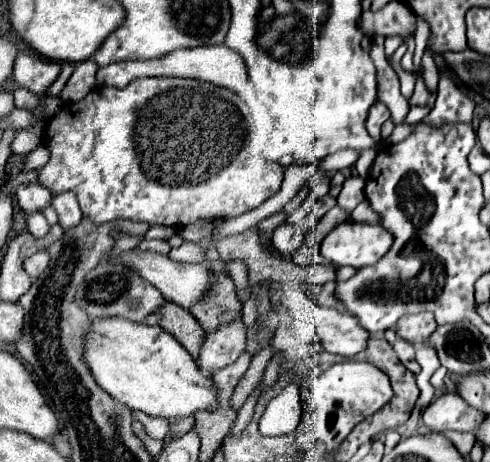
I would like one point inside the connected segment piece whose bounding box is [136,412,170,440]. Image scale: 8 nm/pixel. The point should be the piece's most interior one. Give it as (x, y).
(158, 429)

